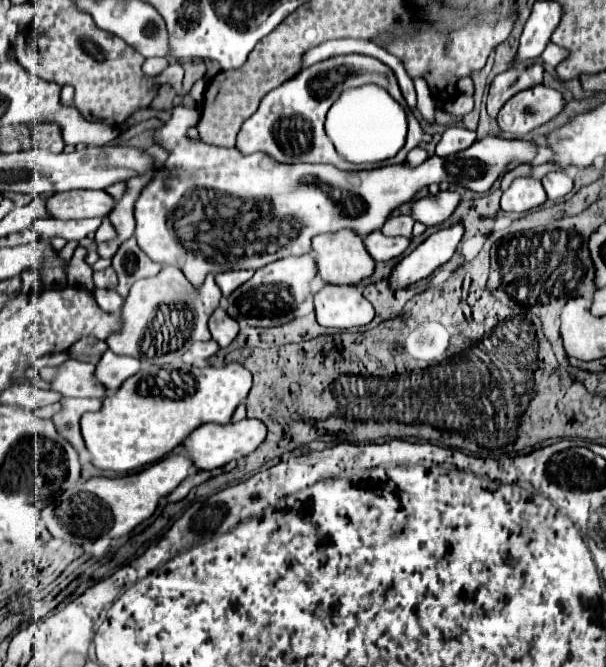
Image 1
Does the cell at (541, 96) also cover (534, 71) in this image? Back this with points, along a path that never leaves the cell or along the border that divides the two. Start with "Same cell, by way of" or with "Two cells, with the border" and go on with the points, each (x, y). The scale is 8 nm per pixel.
Two cells, with the border (495, 118), (497, 118), (500, 109), (510, 97), (514, 97), (516, 93), (520, 93), (524, 89), (542, 85)

